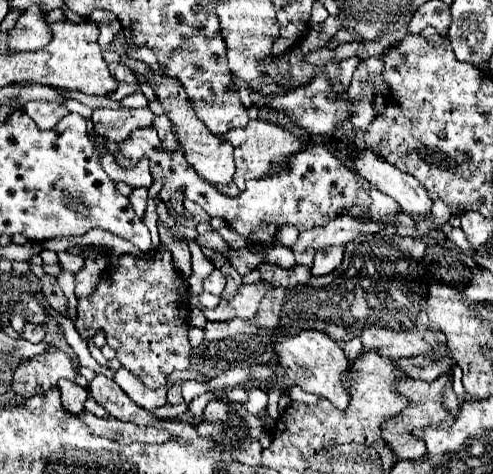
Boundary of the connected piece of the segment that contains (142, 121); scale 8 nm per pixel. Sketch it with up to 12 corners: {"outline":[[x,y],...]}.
{"outline":[[93,109],[93,129],[121,143],[135,129],[153,127],[143,109]]}

